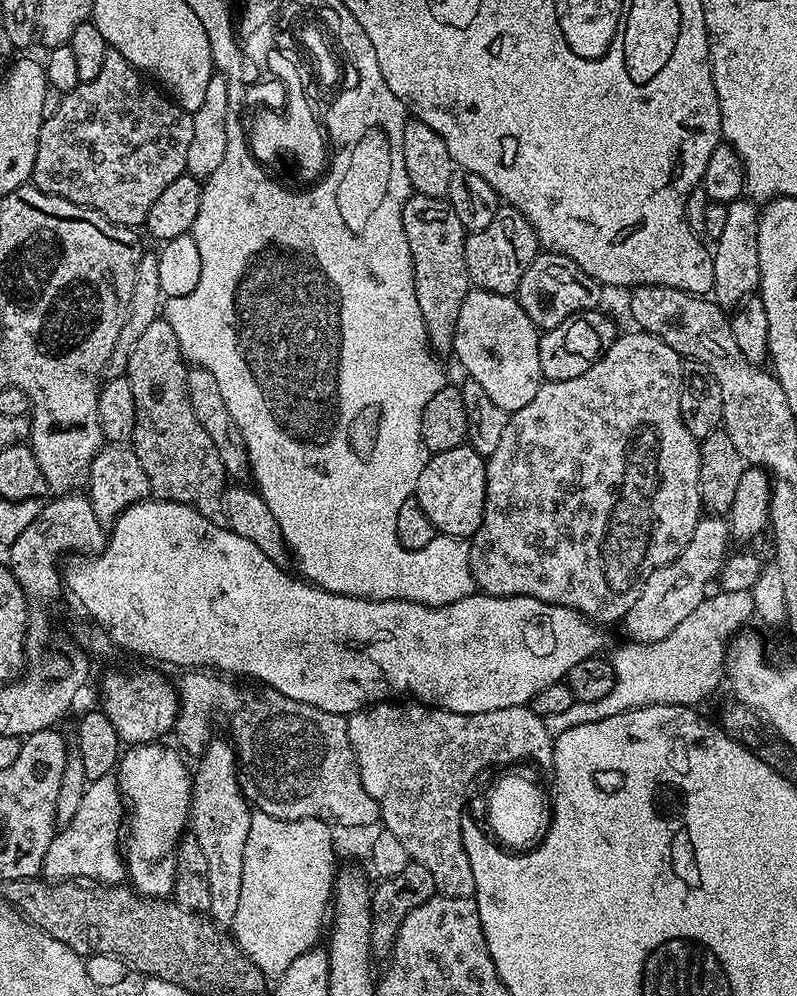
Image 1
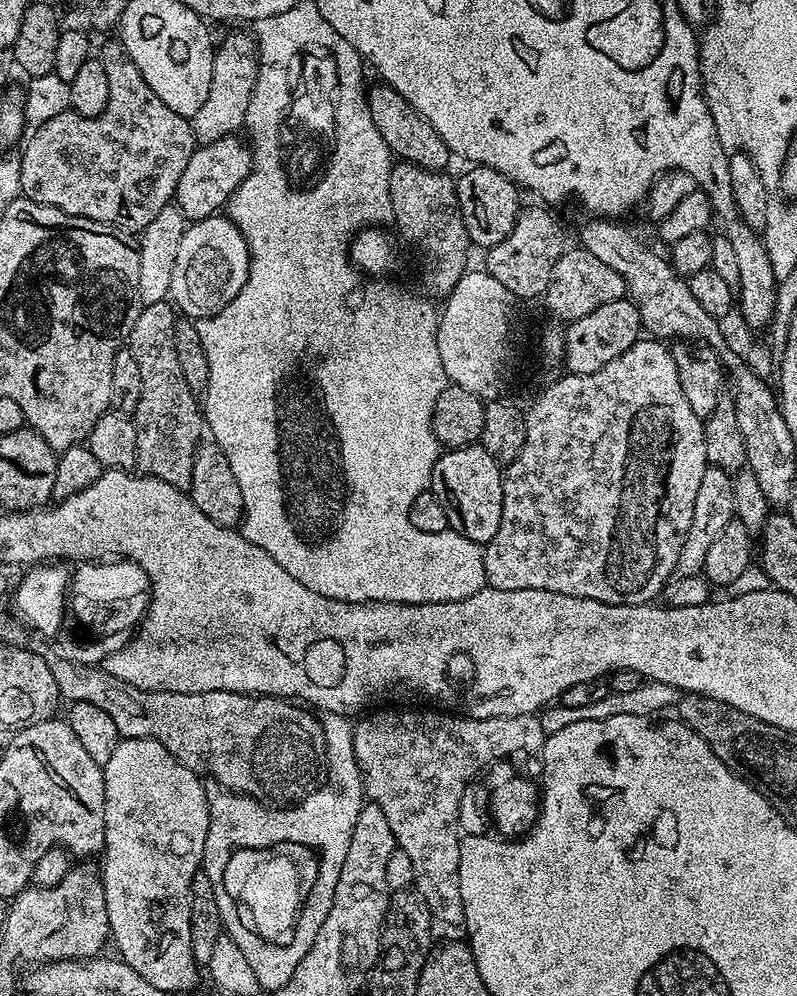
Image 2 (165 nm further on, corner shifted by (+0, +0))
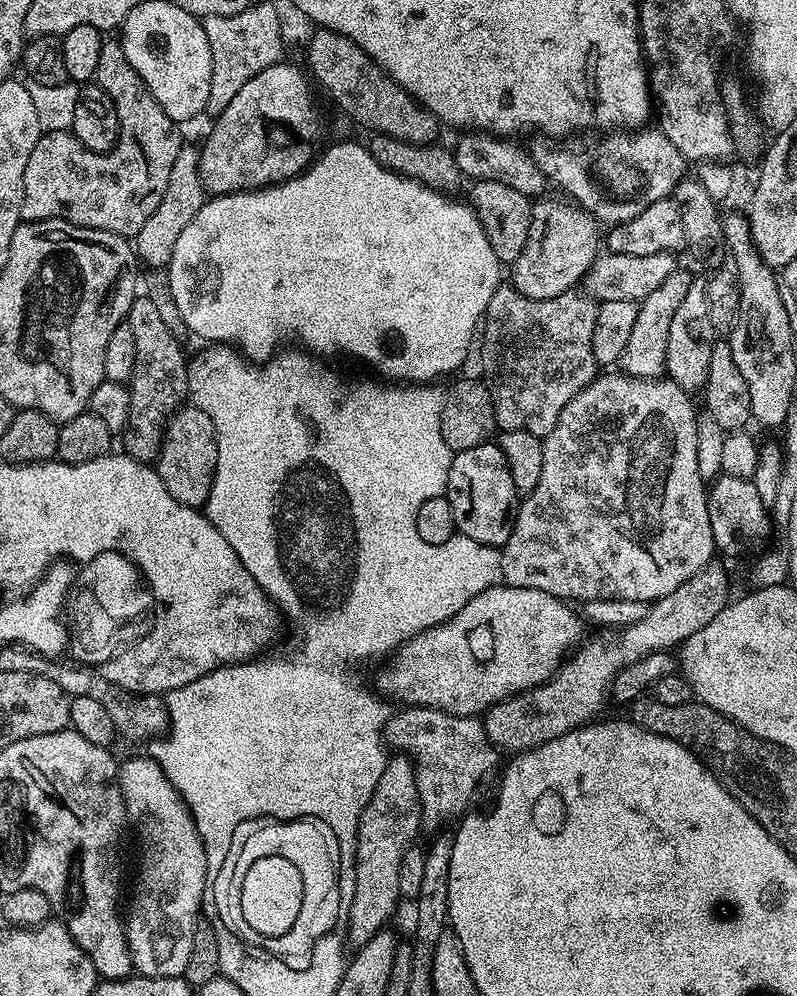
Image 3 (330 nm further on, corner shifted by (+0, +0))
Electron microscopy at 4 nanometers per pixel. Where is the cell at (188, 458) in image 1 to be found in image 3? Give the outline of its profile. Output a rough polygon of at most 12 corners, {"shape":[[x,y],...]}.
{"shape":[[137,295],[123,451],[152,462],[189,399],[189,361]]}

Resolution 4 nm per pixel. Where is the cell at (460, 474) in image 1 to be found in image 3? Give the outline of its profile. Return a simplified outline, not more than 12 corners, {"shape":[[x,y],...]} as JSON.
{"shape":[[499,443],[455,453],[446,495],[459,535],[497,550],[518,497]]}

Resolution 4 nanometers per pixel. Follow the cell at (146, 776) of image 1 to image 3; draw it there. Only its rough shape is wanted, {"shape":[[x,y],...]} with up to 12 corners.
{"shape":[[151,755],[118,768],[140,873],[124,926],[142,976],[183,976],[210,884]]}

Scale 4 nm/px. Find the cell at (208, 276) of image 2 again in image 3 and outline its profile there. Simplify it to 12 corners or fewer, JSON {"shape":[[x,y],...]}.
{"shape":[[328,145],[205,199],[193,337],[458,371],[502,286],[471,203]]}

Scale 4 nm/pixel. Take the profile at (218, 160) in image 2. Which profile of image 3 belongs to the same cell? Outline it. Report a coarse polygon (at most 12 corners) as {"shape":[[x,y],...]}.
{"shape":[[303,67],[254,74],[199,145],[205,193],[299,176],[324,112]]}

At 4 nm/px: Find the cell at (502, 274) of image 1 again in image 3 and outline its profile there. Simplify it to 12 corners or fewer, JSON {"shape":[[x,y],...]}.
{"shape":[[575,202],[533,203],[511,287],[558,298],[602,252],[602,228]]}

